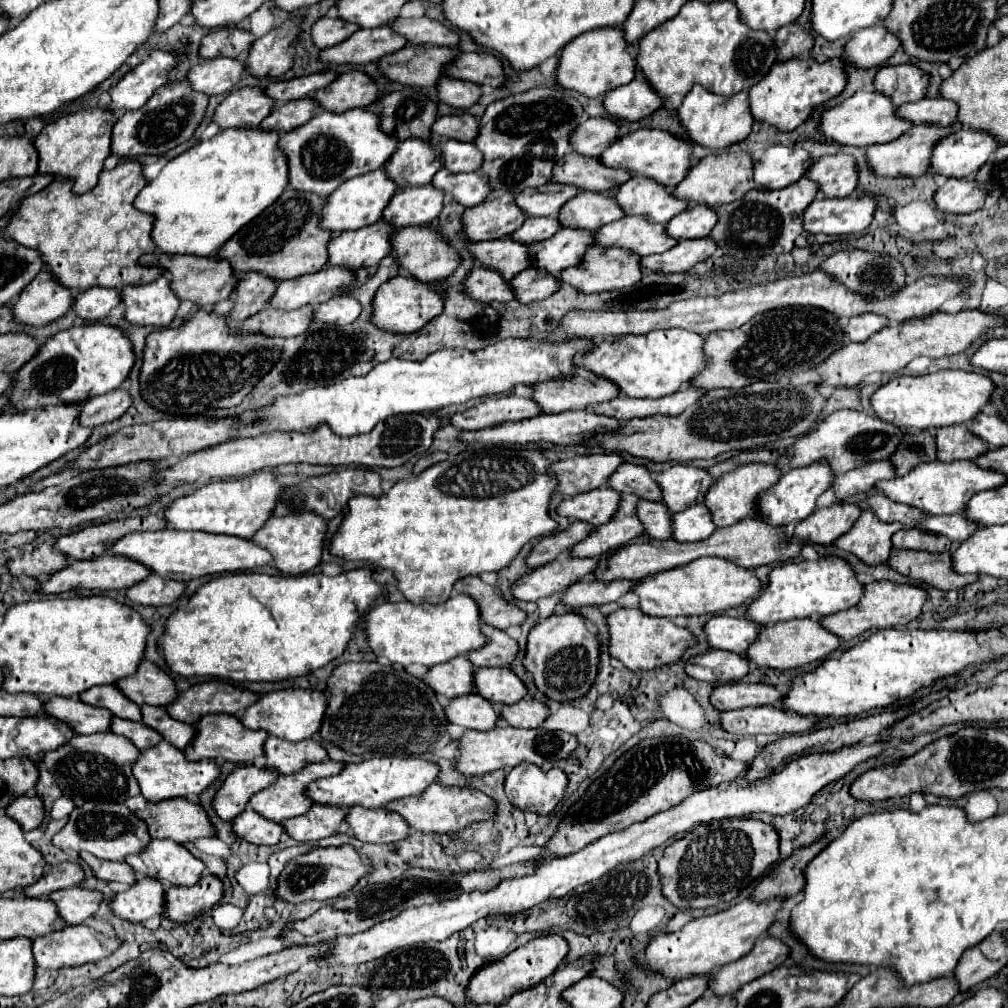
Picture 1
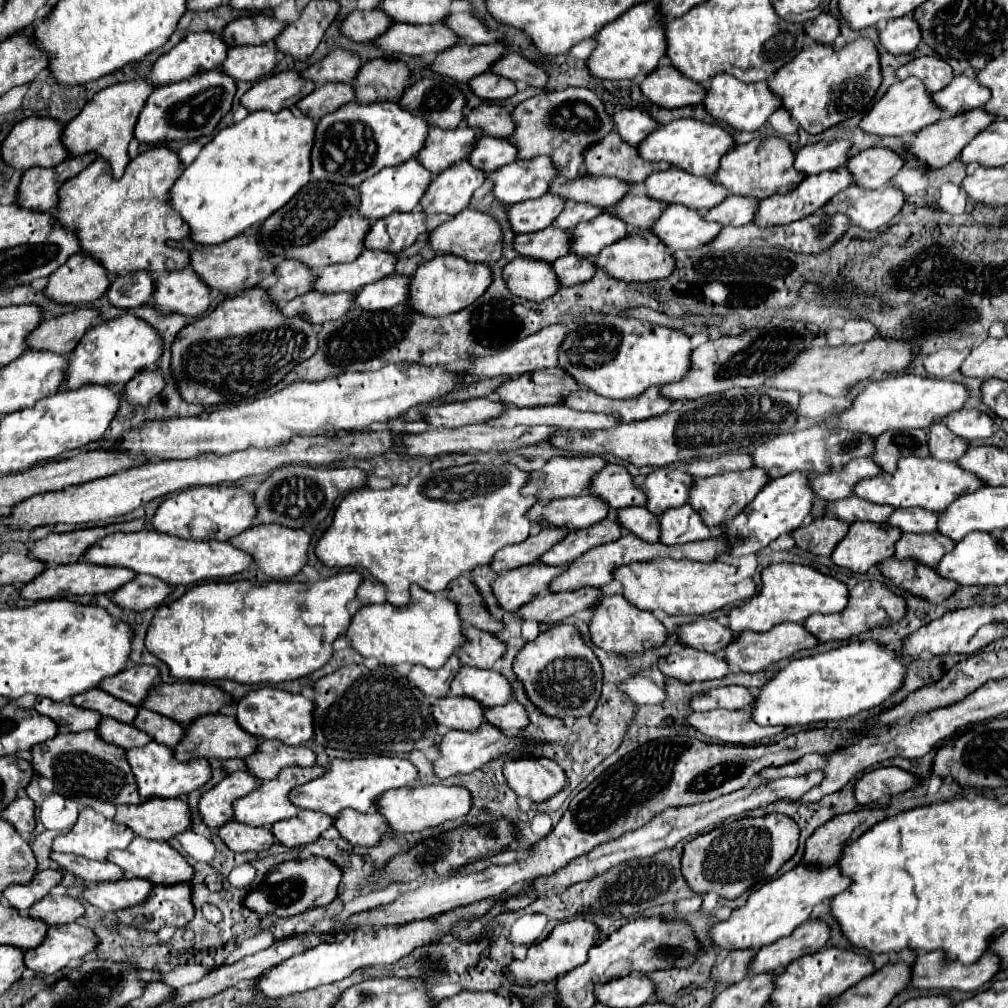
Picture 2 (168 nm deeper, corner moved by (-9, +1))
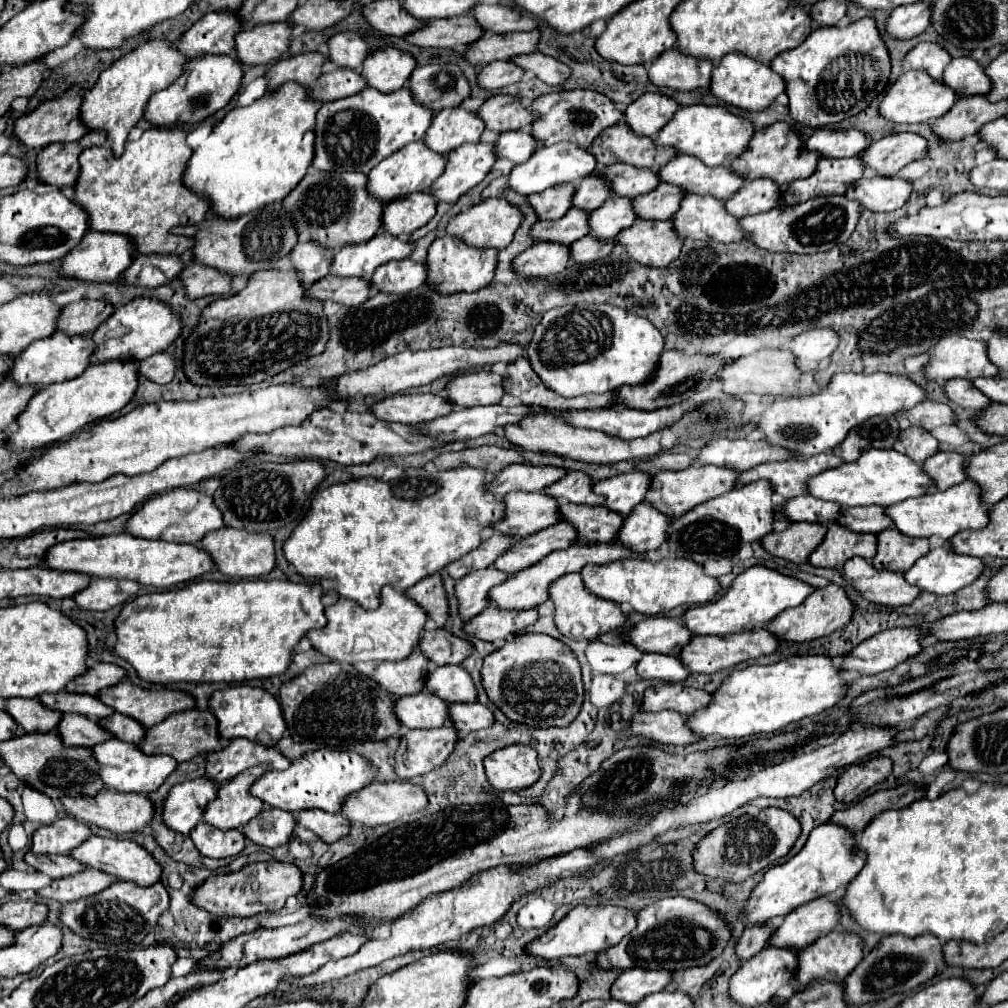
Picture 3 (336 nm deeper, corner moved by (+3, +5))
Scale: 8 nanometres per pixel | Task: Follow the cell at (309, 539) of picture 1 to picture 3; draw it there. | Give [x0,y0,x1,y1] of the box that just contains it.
[198,527,274,579]

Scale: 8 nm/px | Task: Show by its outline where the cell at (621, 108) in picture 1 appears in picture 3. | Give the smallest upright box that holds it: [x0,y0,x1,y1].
[650,47,714,89]

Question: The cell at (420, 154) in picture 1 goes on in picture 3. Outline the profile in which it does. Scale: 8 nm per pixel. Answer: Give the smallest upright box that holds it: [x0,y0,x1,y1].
[426,107,484,153]

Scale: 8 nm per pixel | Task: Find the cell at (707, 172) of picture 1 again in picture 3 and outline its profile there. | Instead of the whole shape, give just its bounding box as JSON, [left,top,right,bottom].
[730,121,820,187]

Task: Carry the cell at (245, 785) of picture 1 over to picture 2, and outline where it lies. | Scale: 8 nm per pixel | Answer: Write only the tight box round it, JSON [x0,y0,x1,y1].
[198,771,260,829]

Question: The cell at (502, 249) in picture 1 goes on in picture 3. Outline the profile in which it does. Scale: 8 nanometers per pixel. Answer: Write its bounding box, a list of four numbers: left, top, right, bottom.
[532,207,590,245]

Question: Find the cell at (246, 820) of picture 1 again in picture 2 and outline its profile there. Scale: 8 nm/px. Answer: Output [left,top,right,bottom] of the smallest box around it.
[218,821,276,853]

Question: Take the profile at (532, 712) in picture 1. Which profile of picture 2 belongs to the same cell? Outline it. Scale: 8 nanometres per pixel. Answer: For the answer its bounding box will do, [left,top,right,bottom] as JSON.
[486,701,528,731]

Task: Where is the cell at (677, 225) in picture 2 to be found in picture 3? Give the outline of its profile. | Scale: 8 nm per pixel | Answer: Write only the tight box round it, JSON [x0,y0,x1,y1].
[674,195,746,243]

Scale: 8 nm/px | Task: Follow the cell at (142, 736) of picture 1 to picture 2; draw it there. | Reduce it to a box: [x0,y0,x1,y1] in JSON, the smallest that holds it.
[98,717,150,749]

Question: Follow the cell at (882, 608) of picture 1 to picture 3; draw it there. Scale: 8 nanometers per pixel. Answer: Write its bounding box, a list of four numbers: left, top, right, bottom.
[766,583,852,643]

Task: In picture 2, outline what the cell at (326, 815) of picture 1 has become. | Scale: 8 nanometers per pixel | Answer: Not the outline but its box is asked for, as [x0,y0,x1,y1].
[272,809,334,847]

